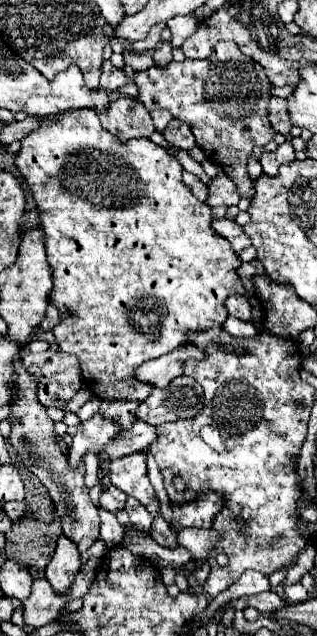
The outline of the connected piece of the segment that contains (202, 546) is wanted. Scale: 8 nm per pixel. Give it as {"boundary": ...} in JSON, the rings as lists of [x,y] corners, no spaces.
{"boundary":[[[186,527],[186,529],[172,529],[176,533],[176,541],[180,547],[188,549],[192,553],[194,561],[202,561],[208,557],[210,549],[214,547],[214,543],[218,541],[216,531],[212,529],[194,529],[194,527]]]}

